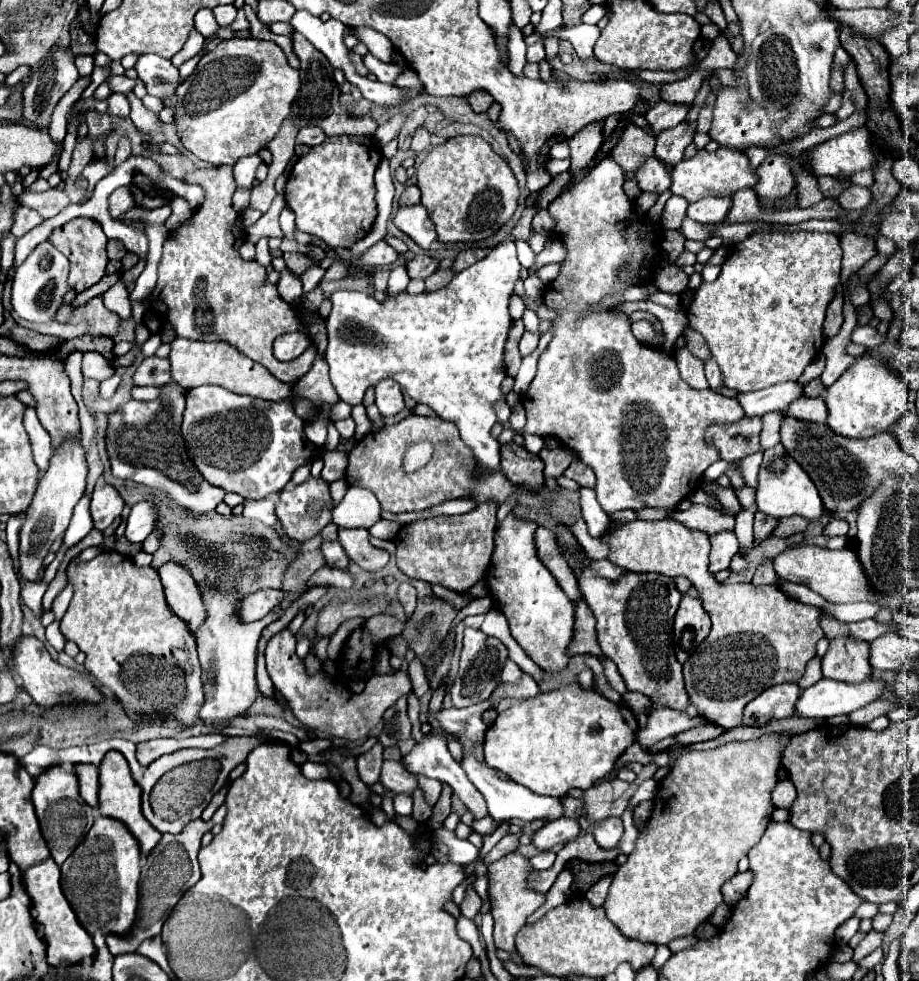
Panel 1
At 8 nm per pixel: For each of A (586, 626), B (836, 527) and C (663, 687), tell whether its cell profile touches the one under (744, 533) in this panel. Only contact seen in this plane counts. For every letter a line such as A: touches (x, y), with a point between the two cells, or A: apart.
A: apart
B: apart
C: apart

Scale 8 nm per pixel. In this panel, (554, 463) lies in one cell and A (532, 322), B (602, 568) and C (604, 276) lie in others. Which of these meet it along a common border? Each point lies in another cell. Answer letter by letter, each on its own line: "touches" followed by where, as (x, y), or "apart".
A: apart
B: apart
C: touches (564, 446)

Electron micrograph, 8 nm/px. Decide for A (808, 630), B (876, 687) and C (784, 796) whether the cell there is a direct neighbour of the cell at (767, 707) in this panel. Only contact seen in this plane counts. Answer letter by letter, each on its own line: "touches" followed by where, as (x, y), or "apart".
A: touches (762, 692)
B: touches (796, 701)
C: apart

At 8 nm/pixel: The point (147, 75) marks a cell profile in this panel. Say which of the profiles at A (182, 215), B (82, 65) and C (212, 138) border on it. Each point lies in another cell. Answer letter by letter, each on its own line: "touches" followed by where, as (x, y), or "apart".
A: apart
B: apart
C: touches (176, 89)

